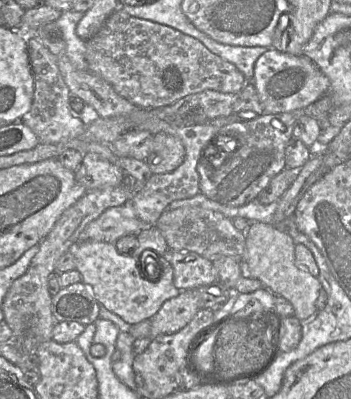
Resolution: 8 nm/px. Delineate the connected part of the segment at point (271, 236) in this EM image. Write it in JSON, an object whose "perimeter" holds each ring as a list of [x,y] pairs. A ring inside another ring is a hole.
{"perimeter":[[[251,222],[245,233],[246,249],[244,253],[244,272],[259,280],[263,287],[276,296],[287,299],[294,308],[294,317],[301,322],[310,320],[317,312],[316,300],[322,285],[318,278],[296,264],[295,242],[287,233],[270,224]]]}

